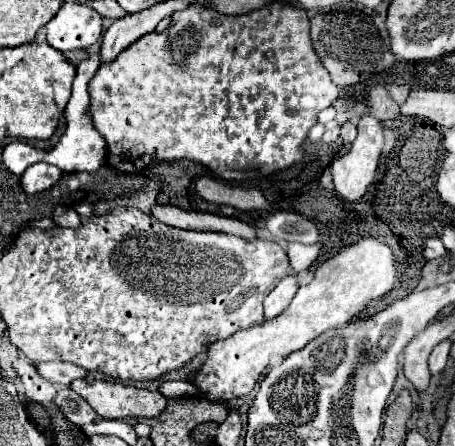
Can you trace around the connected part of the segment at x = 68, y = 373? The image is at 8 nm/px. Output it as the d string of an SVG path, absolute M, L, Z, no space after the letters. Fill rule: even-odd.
M41 362L37 364L41 376L45 376L49 382L55 384L65 384L69 386L71 380L75 378L85 378L89 372L77 364L69 364L69 362Z

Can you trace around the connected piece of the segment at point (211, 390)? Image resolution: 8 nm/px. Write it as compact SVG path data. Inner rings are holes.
M361 238L359 242L343 248L333 258L319 264L315 270L315 278L307 286L301 286L297 290L291 304L279 316L275 316L273 320L265 320L261 324L249 326L249 328L241 328L225 340L211 342L207 346L207 360L201 364L201 368L191 378L187 378L187 382L195 384L197 390L201 392L199 396L211 402L227 402L231 398L249 394L273 358L287 358L291 352L301 350L303 346L307 346L307 342L311 342L319 334L347 324L361 310L365 310L371 300L385 296L393 288L393 284L395 284L395 256L391 248L375 238Z

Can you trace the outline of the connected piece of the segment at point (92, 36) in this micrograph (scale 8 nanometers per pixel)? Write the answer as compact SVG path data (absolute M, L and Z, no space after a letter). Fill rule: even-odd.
M67 2L47 24L47 44L59 52L87 48L101 38L101 30L101 16L95 10Z

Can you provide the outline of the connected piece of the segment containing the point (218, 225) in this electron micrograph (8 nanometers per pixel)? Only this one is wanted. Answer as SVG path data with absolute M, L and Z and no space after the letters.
M155 204L153 208L153 218L167 226L175 226L181 230L197 230L197 232L225 232L225 234L235 234L245 240L255 238L255 228L235 220L235 218L225 218L209 212L187 212L177 206L159 206Z

